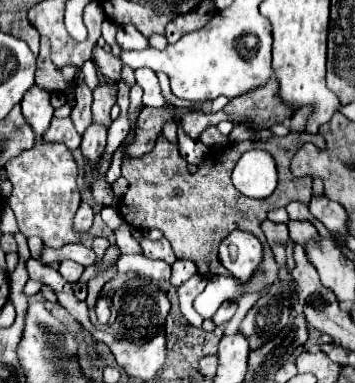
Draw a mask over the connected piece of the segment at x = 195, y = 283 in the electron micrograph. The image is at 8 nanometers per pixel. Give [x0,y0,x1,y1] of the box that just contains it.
[179,275,207,321]

